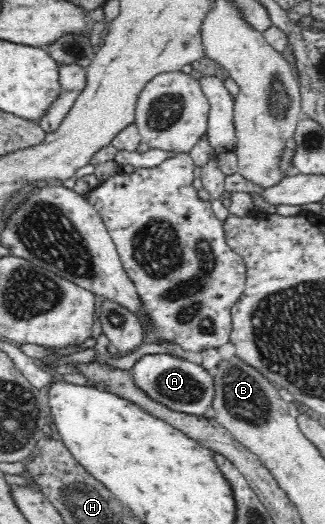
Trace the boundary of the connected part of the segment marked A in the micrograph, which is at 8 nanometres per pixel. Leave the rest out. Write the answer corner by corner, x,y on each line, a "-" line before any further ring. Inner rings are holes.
154,353
140,357
131,370
133,385
139,387
152,401
188,415
204,416
213,403
213,377
198,364
176,359
168,353

